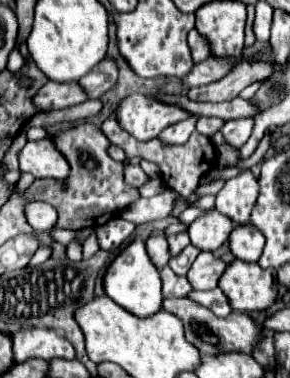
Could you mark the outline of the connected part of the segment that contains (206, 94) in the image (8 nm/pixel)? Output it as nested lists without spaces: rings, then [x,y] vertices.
[[[253,61],[253,63],[239,63],[235,69],[225,75],[223,79],[203,85],[203,87],[193,87],[189,89],[187,97],[197,99],[197,101],[231,101],[235,99],[247,85],[255,81],[263,81],[273,73],[273,63],[269,61]]]

